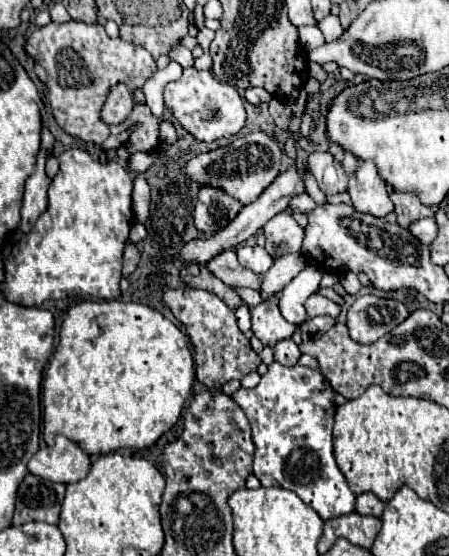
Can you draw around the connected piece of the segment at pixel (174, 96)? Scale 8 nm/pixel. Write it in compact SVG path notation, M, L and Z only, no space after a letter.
M184 69L184 75L178 81L172 81L166 85L166 109L172 113L174 121L186 129L194 139L212 143L222 137L236 135L246 121L244 100L238 95L238 91L218 81L210 71L196 71L196 69Z

